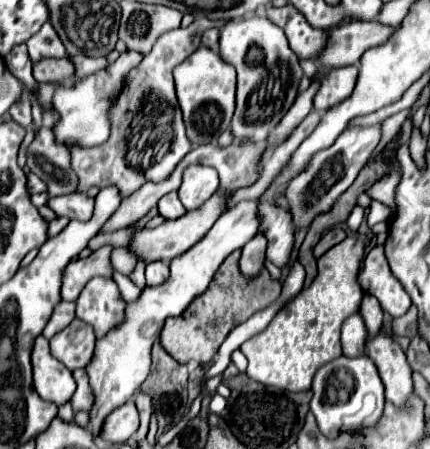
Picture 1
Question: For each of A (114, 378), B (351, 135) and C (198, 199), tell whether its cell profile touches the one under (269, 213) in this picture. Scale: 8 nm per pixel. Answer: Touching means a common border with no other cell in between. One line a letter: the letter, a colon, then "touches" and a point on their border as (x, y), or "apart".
A: touches (257, 217)
B: touches (291, 220)
C: apart

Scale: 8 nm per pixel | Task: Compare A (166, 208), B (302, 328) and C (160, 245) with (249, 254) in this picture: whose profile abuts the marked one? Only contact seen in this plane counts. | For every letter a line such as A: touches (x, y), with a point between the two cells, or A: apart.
A: apart
B: apart
C: apart

